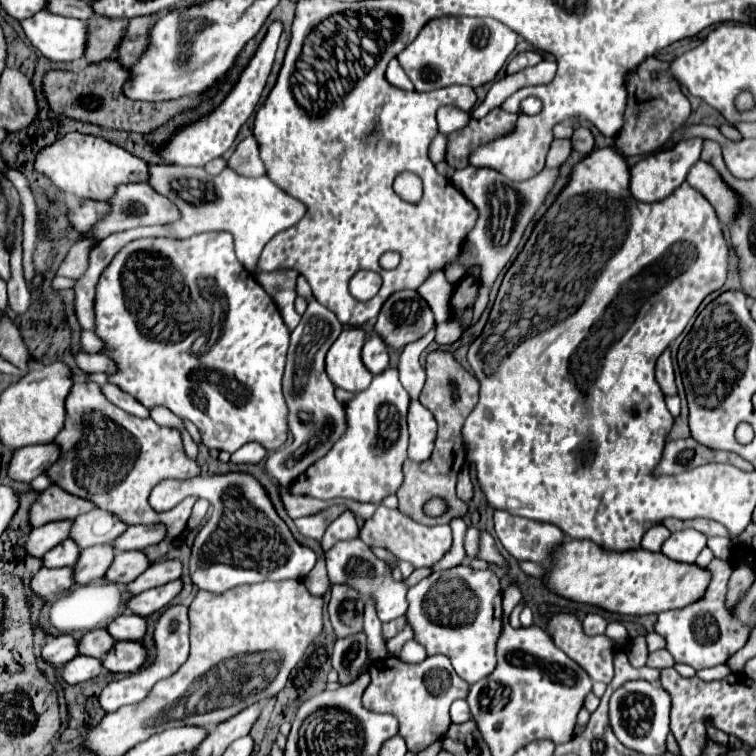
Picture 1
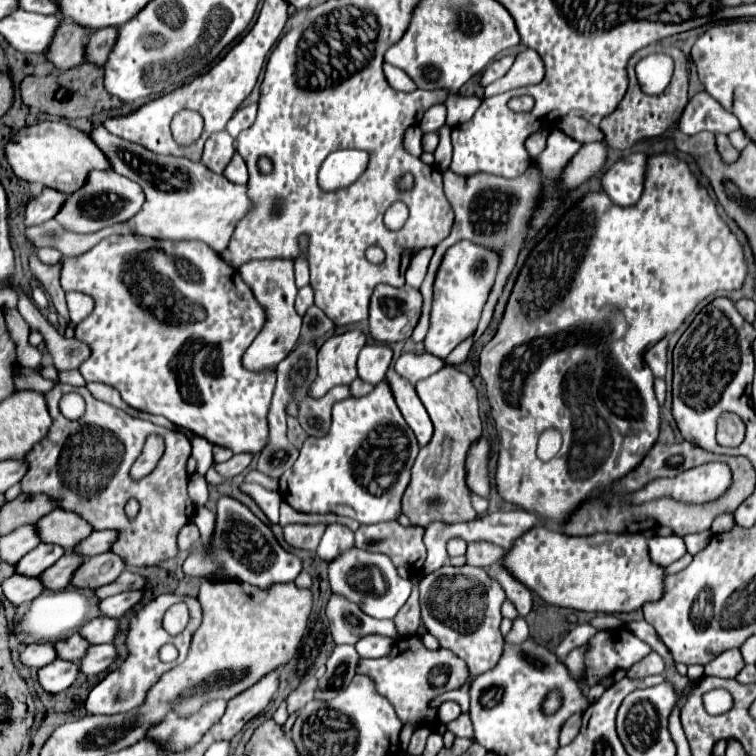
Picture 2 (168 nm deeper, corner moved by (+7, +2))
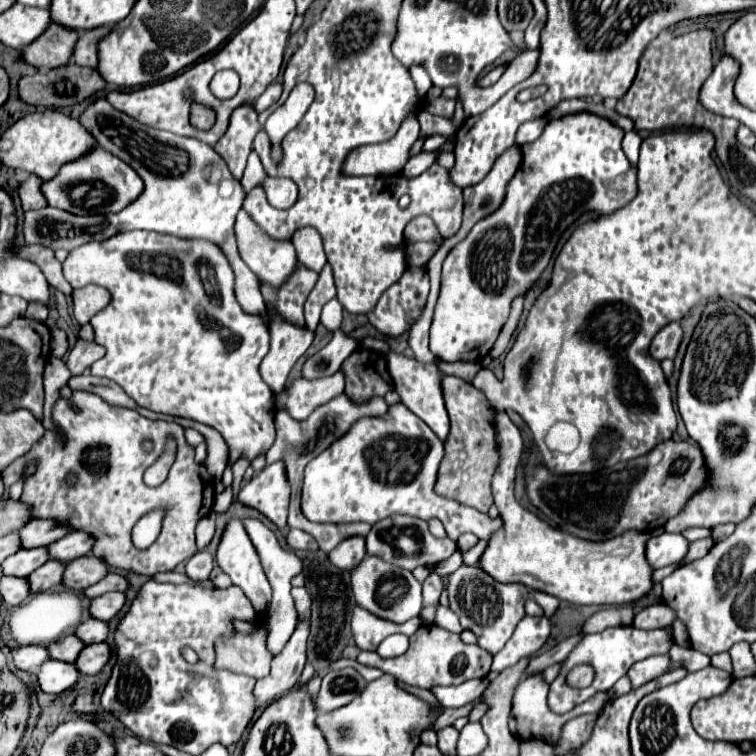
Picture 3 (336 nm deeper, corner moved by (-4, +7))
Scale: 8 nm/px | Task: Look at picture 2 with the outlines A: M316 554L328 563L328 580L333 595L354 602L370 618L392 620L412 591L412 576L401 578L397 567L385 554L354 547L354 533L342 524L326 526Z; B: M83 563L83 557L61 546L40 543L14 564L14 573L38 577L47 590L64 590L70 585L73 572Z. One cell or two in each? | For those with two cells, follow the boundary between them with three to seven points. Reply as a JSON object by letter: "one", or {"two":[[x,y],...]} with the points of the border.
{"A":{"two":[[354,547],[339,554],[328,563]]},"B":{"two":[[65,551],[57,561],[49,565],[38,577]]}}

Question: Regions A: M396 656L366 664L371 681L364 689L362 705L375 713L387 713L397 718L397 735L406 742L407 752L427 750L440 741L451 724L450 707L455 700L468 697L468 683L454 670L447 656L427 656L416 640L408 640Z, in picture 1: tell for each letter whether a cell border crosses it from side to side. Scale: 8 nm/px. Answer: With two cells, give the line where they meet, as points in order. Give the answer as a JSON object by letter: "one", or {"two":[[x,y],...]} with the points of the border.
{"A":{"two":[[396,657],[408,663],[415,663],[427,657]]}}

